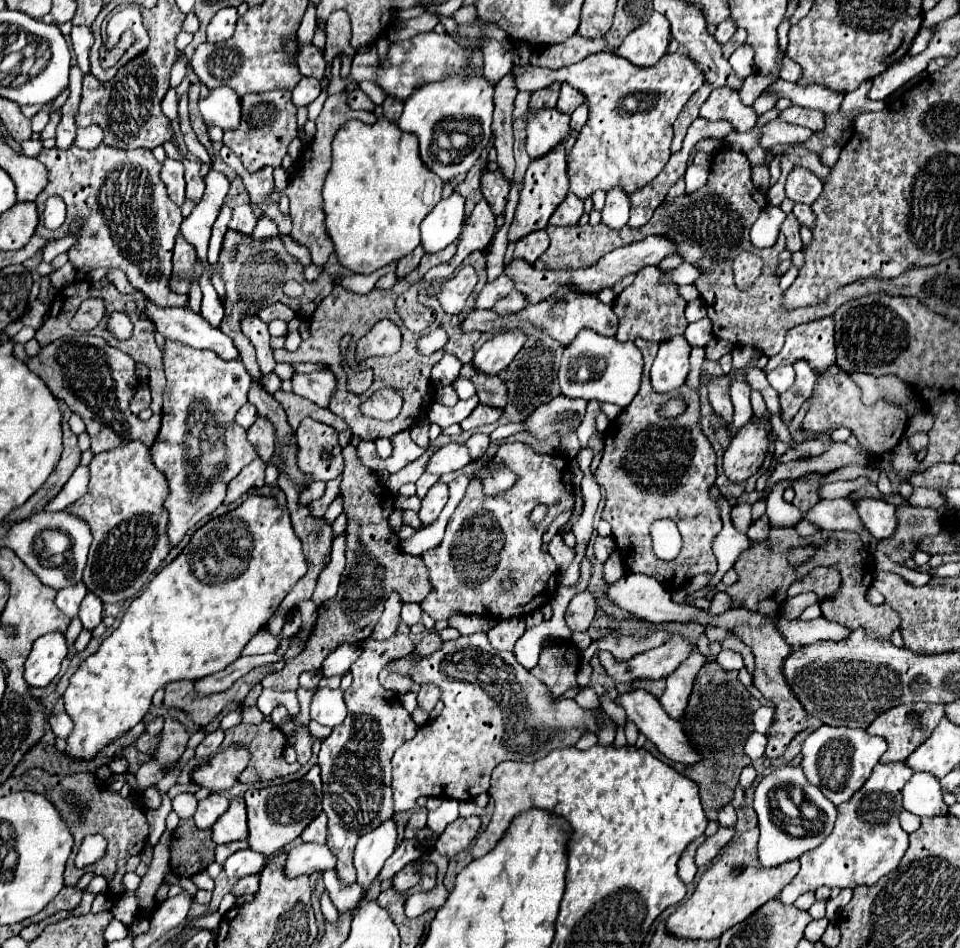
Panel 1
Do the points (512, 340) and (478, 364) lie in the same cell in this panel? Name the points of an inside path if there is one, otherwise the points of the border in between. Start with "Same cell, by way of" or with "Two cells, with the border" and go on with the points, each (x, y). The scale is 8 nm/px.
Same cell, by way of (481, 358)

